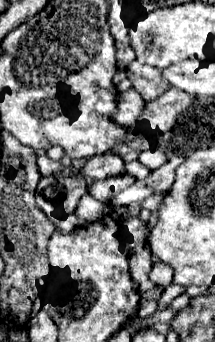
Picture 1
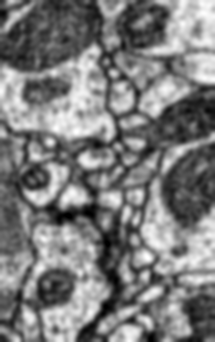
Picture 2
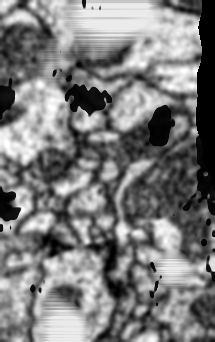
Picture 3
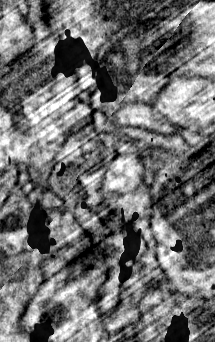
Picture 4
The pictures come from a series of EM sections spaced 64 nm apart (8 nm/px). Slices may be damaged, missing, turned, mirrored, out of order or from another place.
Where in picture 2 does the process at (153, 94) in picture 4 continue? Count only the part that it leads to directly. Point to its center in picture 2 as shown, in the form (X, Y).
(141, 72)

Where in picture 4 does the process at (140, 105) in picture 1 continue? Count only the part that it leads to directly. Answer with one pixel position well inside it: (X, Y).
(146, 116)

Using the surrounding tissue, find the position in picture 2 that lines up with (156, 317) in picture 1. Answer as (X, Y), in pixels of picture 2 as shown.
(137, 306)

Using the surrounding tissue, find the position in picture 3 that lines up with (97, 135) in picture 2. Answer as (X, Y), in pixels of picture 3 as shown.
(61, 155)

